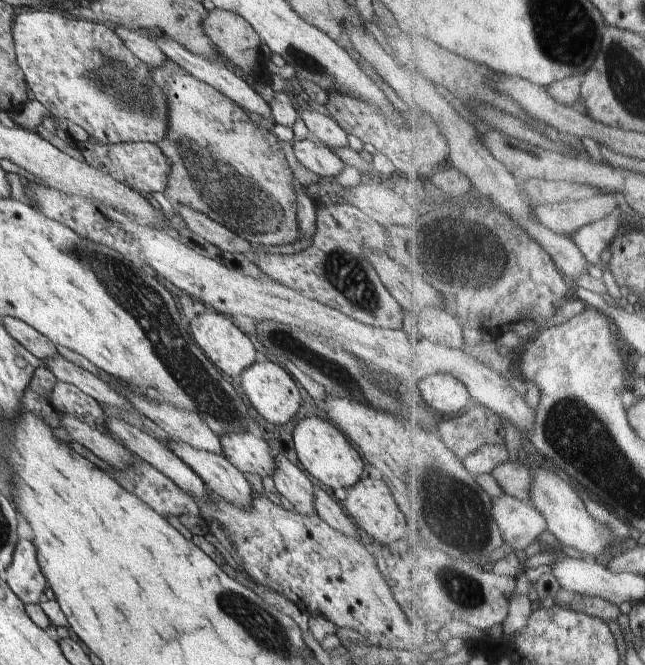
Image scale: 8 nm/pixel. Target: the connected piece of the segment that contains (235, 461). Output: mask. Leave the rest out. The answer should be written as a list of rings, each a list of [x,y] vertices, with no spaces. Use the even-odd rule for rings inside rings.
[[[246,431],[219,436],[223,455],[240,472],[250,472],[264,477],[275,469],[273,448],[263,438]]]

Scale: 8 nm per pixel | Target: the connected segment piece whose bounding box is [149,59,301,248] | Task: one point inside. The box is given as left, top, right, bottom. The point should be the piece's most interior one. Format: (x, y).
(224, 165)

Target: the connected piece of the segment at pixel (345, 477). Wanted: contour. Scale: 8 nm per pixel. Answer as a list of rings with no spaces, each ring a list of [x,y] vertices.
[[[317,416],[302,419],[293,431],[293,441],[300,464],[308,470],[310,476],[314,476],[322,482],[322,485],[331,490],[349,488],[361,479],[364,462],[362,462],[360,454],[344,436],[344,433],[336,429],[330,422]]]

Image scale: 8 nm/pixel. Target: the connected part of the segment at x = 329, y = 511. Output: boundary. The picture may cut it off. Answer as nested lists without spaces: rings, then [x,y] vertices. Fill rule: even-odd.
[[[315,487],[313,490],[315,512],[327,522],[334,530],[344,533],[346,536],[354,537],[360,541],[354,524],[348,515],[340,508],[336,500],[332,499],[326,489]]]

